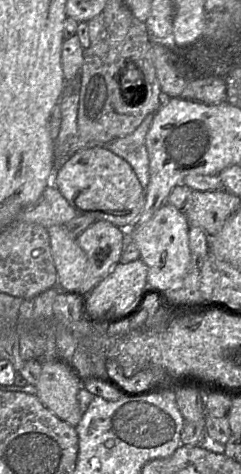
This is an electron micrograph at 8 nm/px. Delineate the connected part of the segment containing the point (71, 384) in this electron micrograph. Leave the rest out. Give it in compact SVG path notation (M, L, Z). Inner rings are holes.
M62 360L46 361L35 385L36 396L59 419L76 427L82 418L77 394L82 381Z

